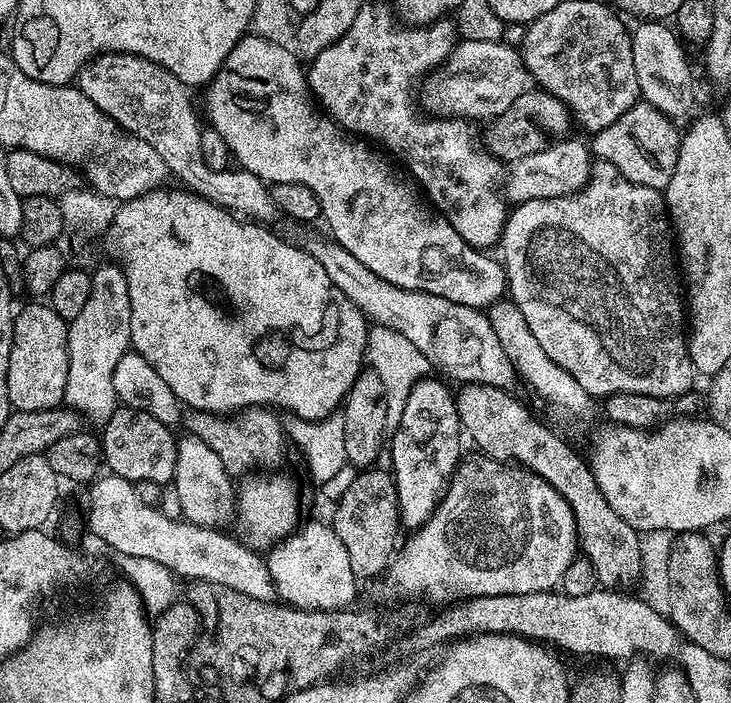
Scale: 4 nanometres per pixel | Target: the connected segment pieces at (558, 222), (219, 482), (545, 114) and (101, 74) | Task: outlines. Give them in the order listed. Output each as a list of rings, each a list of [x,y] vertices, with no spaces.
[[[597,159],[592,165],[592,177],[588,185],[580,192],[562,198],[538,198],[530,202],[515,205],[508,213],[508,221],[504,224],[504,235],[500,238],[499,247],[504,248],[502,263],[508,273],[507,291],[512,303],[518,306],[522,318],[526,318],[526,326],[530,326],[530,334],[538,338],[542,350],[566,370],[582,390],[593,398],[607,398],[619,392],[630,394],[646,394],[661,398],[685,396],[693,391],[692,383],[698,379],[698,373],[688,357],[688,338],[686,335],[686,296],[682,291],[682,272],[678,267],[678,252],[674,247],[674,232],[670,227],[668,206],[664,203],[663,191],[659,188],[643,188],[641,184],[630,182],[608,160]]]
[[[184,434],[179,437],[176,453],[176,500],[180,503],[183,519],[190,524],[197,524],[203,528],[227,529],[228,523],[237,519],[236,501],[238,488],[233,477],[228,475],[222,458],[206,442],[202,442],[196,436]]]
[[[529,90],[510,106],[502,115],[495,117],[487,125],[486,147],[489,152],[499,156],[501,161],[515,162],[530,154],[538,154],[538,150],[549,147],[554,138],[569,135],[568,127],[573,127],[574,120],[570,111],[556,96],[543,90]]]
[[[101,52],[80,69],[76,86],[128,134],[154,146],[165,159],[169,173],[197,195],[254,222],[272,222],[268,220],[278,216],[272,189],[261,176],[239,166],[233,167],[233,172],[219,172],[208,165],[200,137],[201,117],[197,105],[192,105],[193,93],[170,70],[134,54]]]

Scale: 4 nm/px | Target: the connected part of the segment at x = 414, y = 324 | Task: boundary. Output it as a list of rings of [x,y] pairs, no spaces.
[[[289,219],[282,235],[295,248],[306,250],[310,258],[318,258],[322,262],[322,270],[330,274],[330,282],[352,302],[372,324],[389,324],[397,328],[418,350],[422,350],[429,365],[441,368],[445,377],[453,376],[461,385],[485,384],[505,390],[515,389],[518,384],[516,367],[498,342],[498,334],[494,334],[494,326],[488,320],[487,311],[474,306],[462,306],[462,302],[450,302],[450,298],[438,298],[438,294],[419,292],[418,290],[402,290],[374,274],[374,270],[366,270],[350,250],[332,239],[331,235],[315,232],[315,227],[307,223]]]

